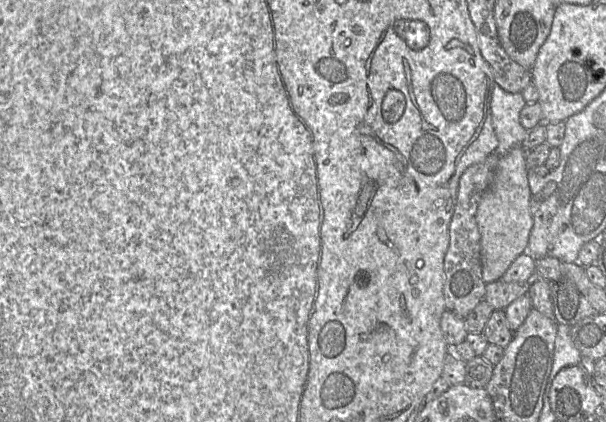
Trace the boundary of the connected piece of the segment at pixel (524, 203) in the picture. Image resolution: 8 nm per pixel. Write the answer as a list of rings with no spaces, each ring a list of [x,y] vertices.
[[[516,146],[499,157],[491,183],[478,205],[476,221],[481,235],[482,278],[487,284],[501,279],[512,262],[527,252],[533,227],[530,212],[531,195],[528,183],[525,148]]]

